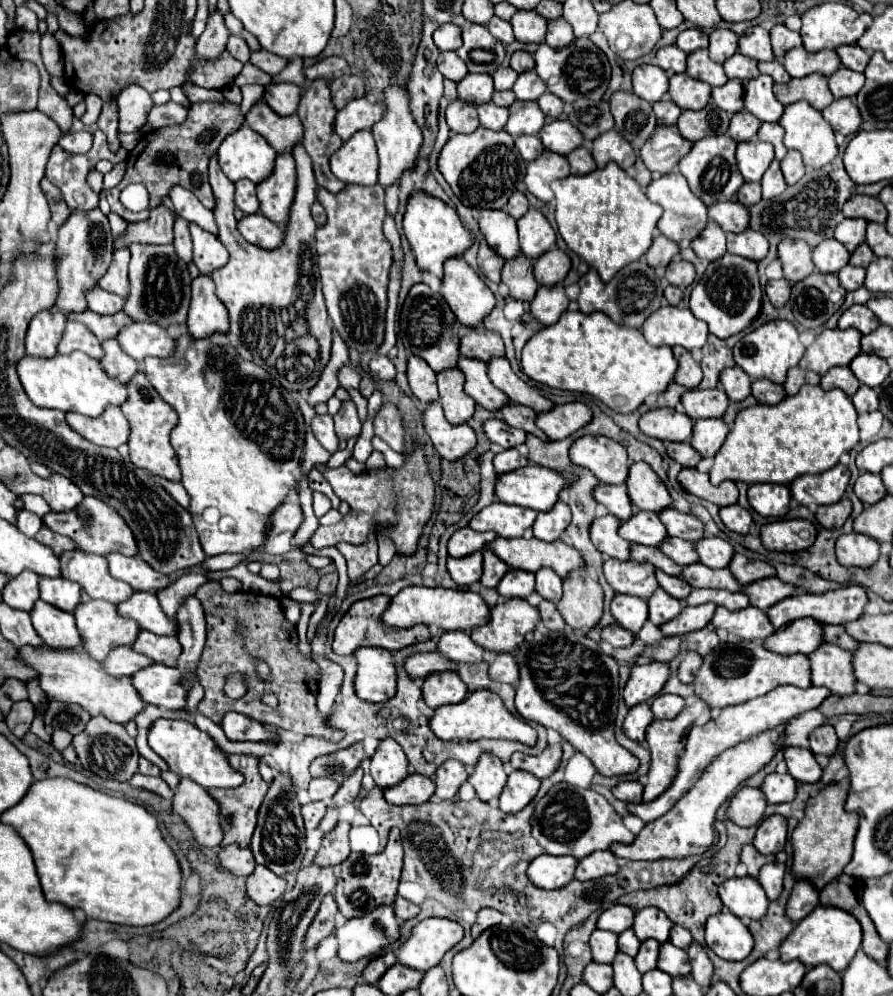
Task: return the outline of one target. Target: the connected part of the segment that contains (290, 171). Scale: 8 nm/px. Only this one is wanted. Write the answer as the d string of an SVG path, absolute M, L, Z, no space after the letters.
M288 153L276 155L272 173L256 185L260 213L266 215L270 221L284 225L288 221L288 207L294 199L296 189L296 169L294 157Z

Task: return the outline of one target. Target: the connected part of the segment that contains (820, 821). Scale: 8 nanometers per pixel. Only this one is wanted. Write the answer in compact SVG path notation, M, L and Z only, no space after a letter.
M844 777L838 783L826 785L816 797L808 799L806 815L792 833L792 849L794 849L792 871L796 877L808 879L818 889L822 889L828 881L836 879L852 859L854 837L858 831L860 817L844 809L848 789L850 789L850 777Z

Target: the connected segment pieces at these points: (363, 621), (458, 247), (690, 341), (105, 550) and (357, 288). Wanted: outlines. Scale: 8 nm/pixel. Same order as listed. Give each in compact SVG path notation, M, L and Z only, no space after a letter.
M376 595L370 599L360 599L356 601L346 615L340 619L336 631L334 631L334 643L332 649L338 655L352 655L352 651L356 651L356 647L364 647L364 645L372 645L372 647L382 647L388 651L398 651L404 649L416 641L426 641L430 639L428 627L426 625L414 625L408 629L396 629L396 627L384 627L384 623L380 623L380 615L386 609L386 605L390 603L388 595Z
M412 191L410 195L412 197L408 197L406 213L404 213L406 239L416 255L418 267L422 271L436 273L442 279L442 263L450 257L462 255L472 245L472 237L464 229L454 207L446 205L442 199L436 199L434 195L428 195L426 191Z
M662 305L656 315L648 317L642 333L650 345L680 345L692 351L704 347L708 339L708 325L696 319L686 307Z
M84 497L84 503L80 503L80 507L76 507L74 511L68 511L68 513L50 511L42 517L42 521L54 533L70 537L76 543L76 547L82 551L98 553L98 555L108 555L112 551L118 551L128 557L138 553L134 535L128 529L128 525L124 523L124 519L120 519L120 515L116 515L116 511L112 511L112 507L108 507L106 503L100 503L100 499L96 499L96 497Z
M346 185L338 193L318 187L316 199L326 209L326 223L316 231L316 253L328 315L348 347L374 351L384 341L384 313L392 247L382 233L386 215L384 187Z

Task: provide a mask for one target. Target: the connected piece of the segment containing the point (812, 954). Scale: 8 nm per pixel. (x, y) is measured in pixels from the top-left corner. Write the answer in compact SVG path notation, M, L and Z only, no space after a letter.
M818 905L810 915L806 915L792 933L780 945L780 961L798 959L806 969L816 965L830 965L834 971L844 971L862 943L862 929L856 917L838 907L822 907Z

